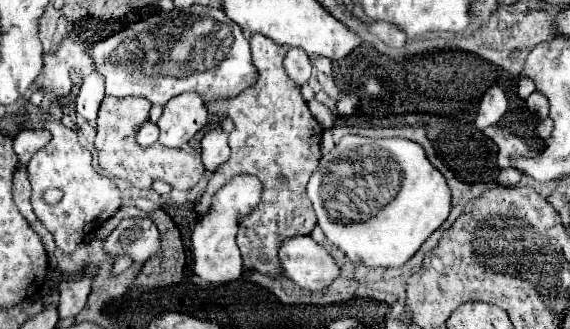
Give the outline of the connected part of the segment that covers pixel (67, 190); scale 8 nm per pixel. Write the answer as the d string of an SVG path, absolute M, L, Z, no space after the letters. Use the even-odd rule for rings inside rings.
M41 120L25 124L23 128L49 130L53 134L53 140L47 144L47 148L37 152L27 166L29 182L33 188L31 206L35 216L53 234L57 248L61 248L63 252L73 252L89 232L101 228L103 222L119 210L121 206L119 188L111 178L105 178L93 170L91 152L79 144L77 132L65 128L61 120ZM49 188L63 190L63 200L55 206L45 204L41 198L43 192Z

